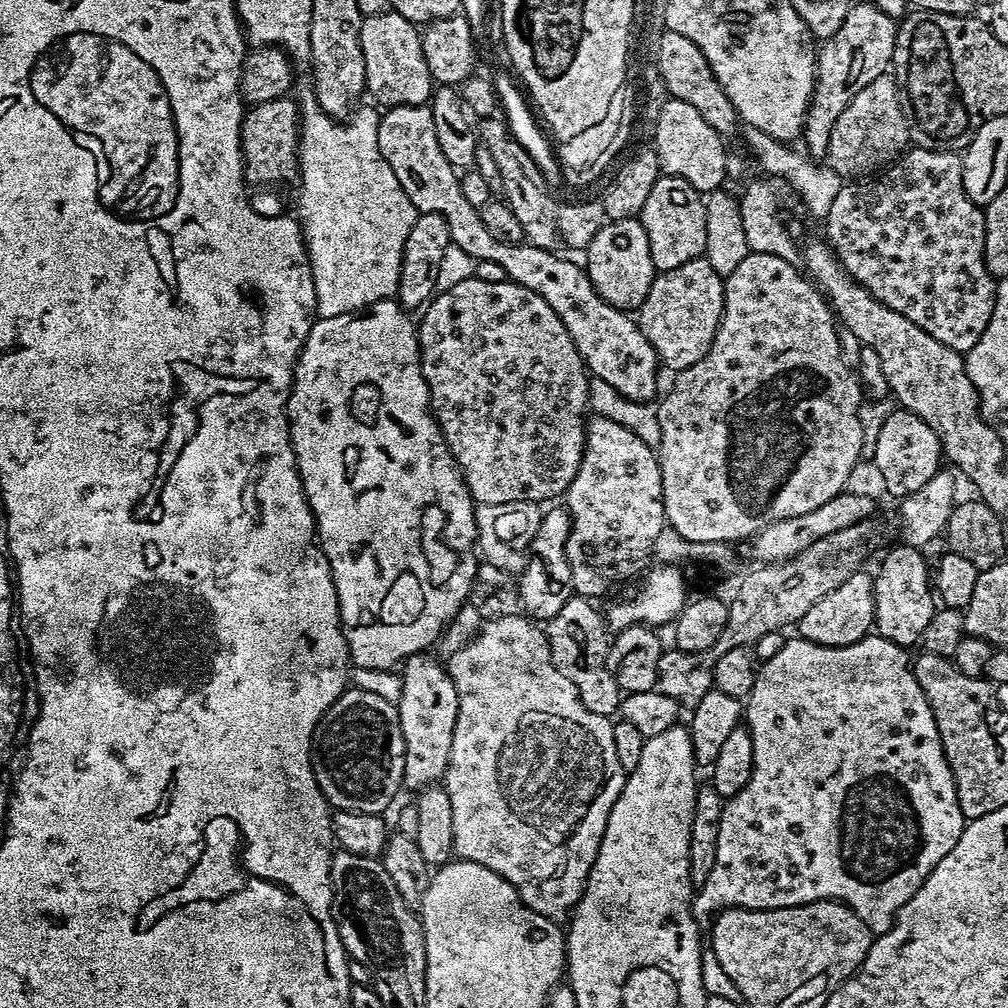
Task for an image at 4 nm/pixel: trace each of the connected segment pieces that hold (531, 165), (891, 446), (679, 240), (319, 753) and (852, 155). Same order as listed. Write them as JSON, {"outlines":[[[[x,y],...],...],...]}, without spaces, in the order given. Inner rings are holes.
{"outlines":[[[[499,115],[485,116],[479,121],[479,143],[486,150],[490,150],[490,158],[498,166],[499,187],[504,187],[503,199],[514,210],[518,222],[522,222],[524,240],[547,252],[553,251],[561,243],[558,228],[558,200],[551,196],[550,187],[543,177],[543,172],[535,165],[534,160],[523,149],[522,142],[518,142],[508,128],[508,122]]],[[[903,410],[889,411],[882,422],[882,430],[878,430],[878,442],[874,459],[876,472],[884,483],[884,488],[895,498],[903,498],[914,494],[914,490],[922,490],[930,478],[942,468],[940,439],[918,418],[918,414]]],[[[661,174],[654,182],[654,190],[642,206],[639,222],[646,230],[650,242],[650,258],[657,273],[674,270],[691,260],[699,260],[705,255],[707,206],[705,197],[686,178]]],[[[349,687],[322,714],[312,735],[312,769],[333,809],[384,814],[402,792],[404,739],[395,703]]],[[[890,74],[874,78],[849,102],[838,116],[824,157],[829,168],[844,180],[873,175],[895,161],[908,146],[908,119],[897,79]],[[900,95],[900,96],[899,96]],[[905,112],[905,114],[904,114]]]]}

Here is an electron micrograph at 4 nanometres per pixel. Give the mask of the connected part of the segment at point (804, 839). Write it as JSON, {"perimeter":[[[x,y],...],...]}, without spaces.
{"perimeter":[[[869,634],[857,644],[850,646],[842,646],[841,648],[827,648],[821,644],[815,644],[803,638],[795,638],[796,640],[788,640],[765,664],[759,665],[756,681],[751,692],[746,697],[746,727],[748,733],[752,736],[752,745],[754,746],[754,763],[752,763],[752,777],[750,782],[746,782],[746,786],[738,795],[731,797],[725,803],[724,813],[722,814],[722,822],[718,830],[718,842],[716,843],[716,861],[710,870],[710,874],[706,878],[706,882],[699,885],[698,891],[694,896],[694,908],[697,913],[704,912],[707,908],[716,908],[715,910],[723,910],[726,908],[750,908],[753,910],[763,910],[766,908],[797,908],[803,904],[809,904],[815,900],[839,900],[841,904],[848,907],[858,914],[858,918],[862,918],[862,922],[866,922],[866,926],[873,934],[881,932],[889,932],[893,924],[896,923],[896,916],[900,913],[900,908],[906,906],[906,902],[915,894],[922,886],[924,879],[934,870],[934,866],[938,866],[938,862],[942,862],[942,858],[946,858],[946,854],[950,854],[950,850],[954,850],[954,842],[958,842],[958,838],[964,833],[964,825],[966,823],[962,810],[958,806],[958,794],[956,793],[956,783],[952,777],[950,766],[946,762],[946,754],[944,747],[940,741],[938,734],[938,726],[936,719],[932,713],[930,702],[926,698],[926,694],[922,690],[922,686],[916,680],[916,676],[912,673],[912,664],[910,656],[903,647],[886,639],[879,634]]]}

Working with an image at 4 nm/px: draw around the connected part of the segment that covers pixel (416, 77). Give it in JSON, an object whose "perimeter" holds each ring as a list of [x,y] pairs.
{"perimeter":[[[394,11],[361,19],[362,62],[366,62],[364,87],[367,95],[372,95],[377,100],[377,105],[384,104],[385,109],[390,109],[398,106],[418,106],[431,101],[434,81],[422,54],[420,33],[421,29],[417,25]]]}

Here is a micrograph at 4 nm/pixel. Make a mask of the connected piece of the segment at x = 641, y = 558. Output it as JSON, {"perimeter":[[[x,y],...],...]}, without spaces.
{"perimeter":[[[593,415],[586,424],[582,462],[568,487],[566,507],[572,520],[566,554],[575,595],[604,596],[615,584],[643,573],[653,559],[654,538],[666,526],[660,461],[654,448],[626,426]]]}

